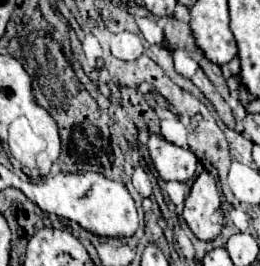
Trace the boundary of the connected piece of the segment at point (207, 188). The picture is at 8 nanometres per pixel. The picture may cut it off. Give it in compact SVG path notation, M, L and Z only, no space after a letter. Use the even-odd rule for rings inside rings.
M208 171L200 173L194 181L182 217L200 241L212 241L222 231L220 193Z

